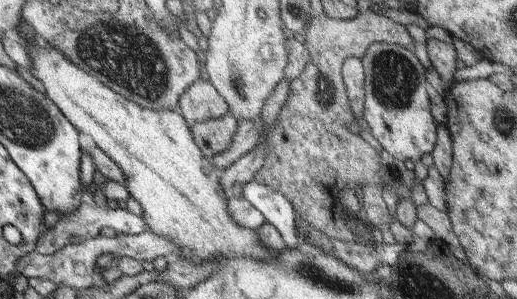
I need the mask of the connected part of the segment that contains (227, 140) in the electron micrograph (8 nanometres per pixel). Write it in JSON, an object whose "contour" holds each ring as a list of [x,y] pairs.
{"contour":[[[228,112],[222,118],[211,118],[194,124],[191,133],[198,148],[208,160],[213,161],[216,154],[231,147],[238,127],[239,122]]]}

